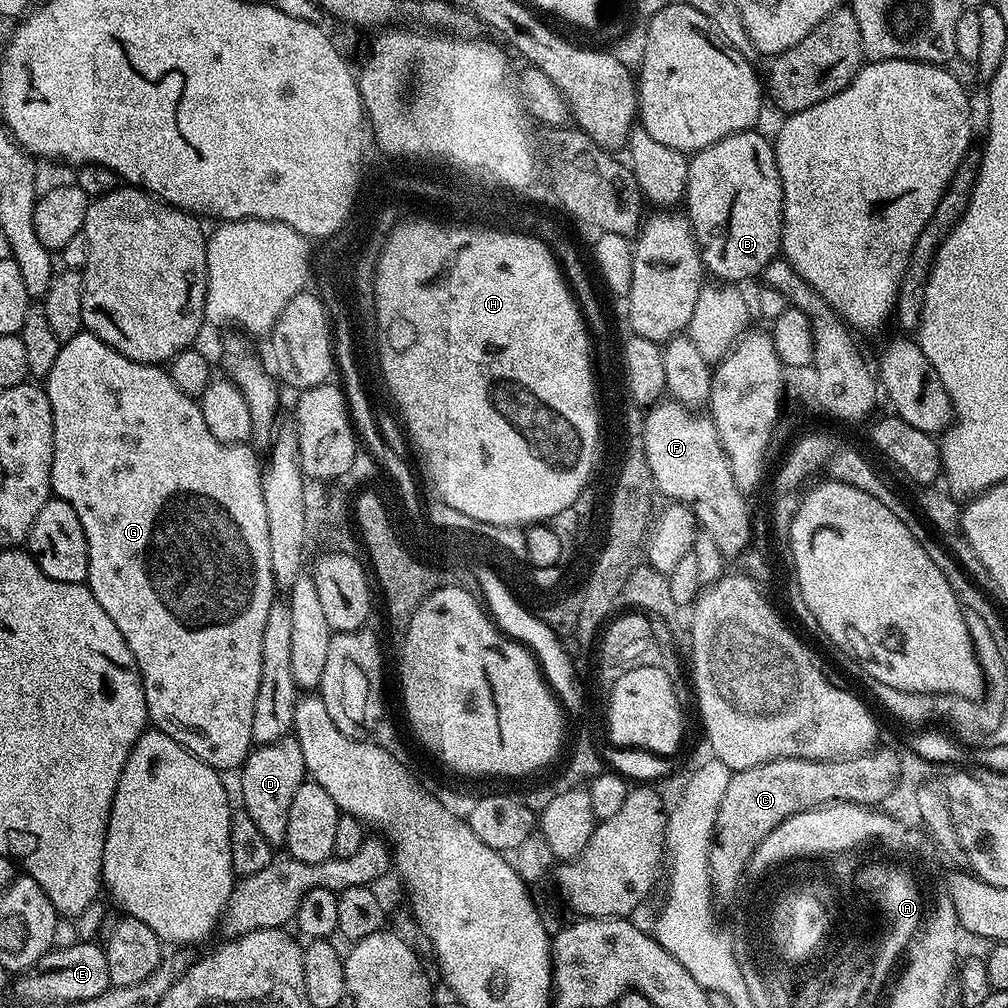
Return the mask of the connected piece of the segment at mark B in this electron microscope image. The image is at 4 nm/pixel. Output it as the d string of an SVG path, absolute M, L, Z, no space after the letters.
M759 131L733 132L717 144L704 148L689 159L689 180L686 193L686 215L692 223L692 235L700 248L705 269L712 272L717 281L738 282L751 276L759 277L766 265L777 259L780 247L780 231L784 225L784 195L782 178L778 174L776 149L773 141L759 136Z

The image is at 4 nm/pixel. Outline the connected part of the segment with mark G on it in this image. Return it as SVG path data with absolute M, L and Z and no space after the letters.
M81 330L78 335L69 340L63 341L58 350L58 358L54 366L50 366L46 377L46 391L50 410L52 411L52 491L55 499L70 502L74 506L74 514L78 514L78 522L82 522L82 530L86 530L86 546L88 547L88 589L98 598L98 606L110 614L114 626L122 630L122 638L126 638L126 646L130 646L130 654L134 654L136 665L140 671L140 677L144 683L144 697L148 707L149 721L154 725L155 731L164 732L174 742L183 744L186 750L190 750L202 762L206 762L211 768L225 770L224 768L239 769L243 765L244 759L254 747L252 738L252 727L254 726L254 698L258 698L258 678L262 678L262 630L266 630L266 614L270 614L270 606L277 595L276 579L272 576L270 566L270 530L266 527L266 502L264 501L264 485L262 483L262 460L256 457L256 452L248 444L223 444L210 434L210 429L206 427L205 420L202 419L202 410L199 403L193 397L188 396L178 386L174 386L174 378L163 367L154 364L143 364L134 362L122 354L118 354L106 342L102 342L92 332Z

